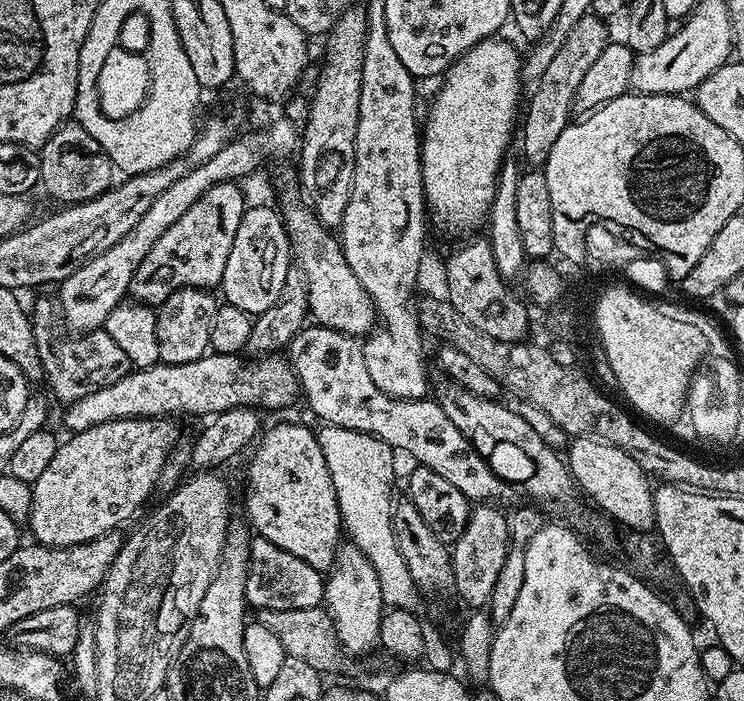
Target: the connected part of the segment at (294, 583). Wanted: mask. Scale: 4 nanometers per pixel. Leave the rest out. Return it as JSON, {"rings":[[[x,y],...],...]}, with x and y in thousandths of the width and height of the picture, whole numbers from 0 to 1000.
{"rings":[[[337,766],[336,802],[331,819],[331,859],[333,867],[356,873],[358,870],[417,870],[435,862],[437,817],[422,813],[417,802],[395,796],[390,785],[368,779],[358,767]]]}

